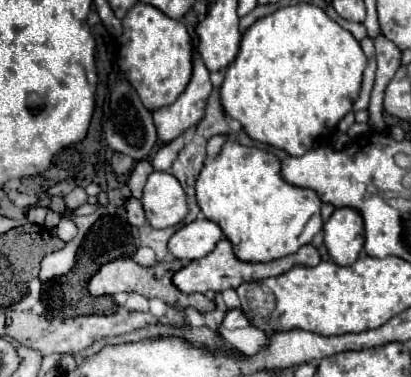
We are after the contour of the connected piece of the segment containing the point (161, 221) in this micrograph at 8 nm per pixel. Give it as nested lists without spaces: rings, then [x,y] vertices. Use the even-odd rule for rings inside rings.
[[[153,171],[145,183],[141,203],[149,225],[155,229],[181,223],[189,211],[185,191],[171,173]]]

